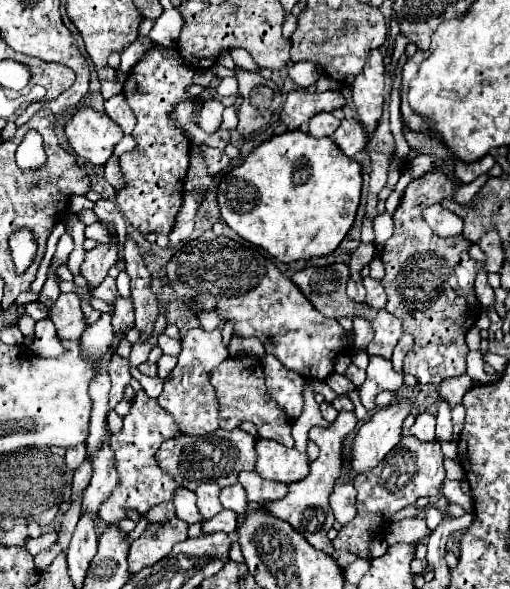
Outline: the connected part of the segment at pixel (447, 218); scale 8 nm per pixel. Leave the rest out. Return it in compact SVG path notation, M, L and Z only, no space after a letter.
M439 203L424 209L422 214L427 224L438 236L462 234L462 218L442 208Z

